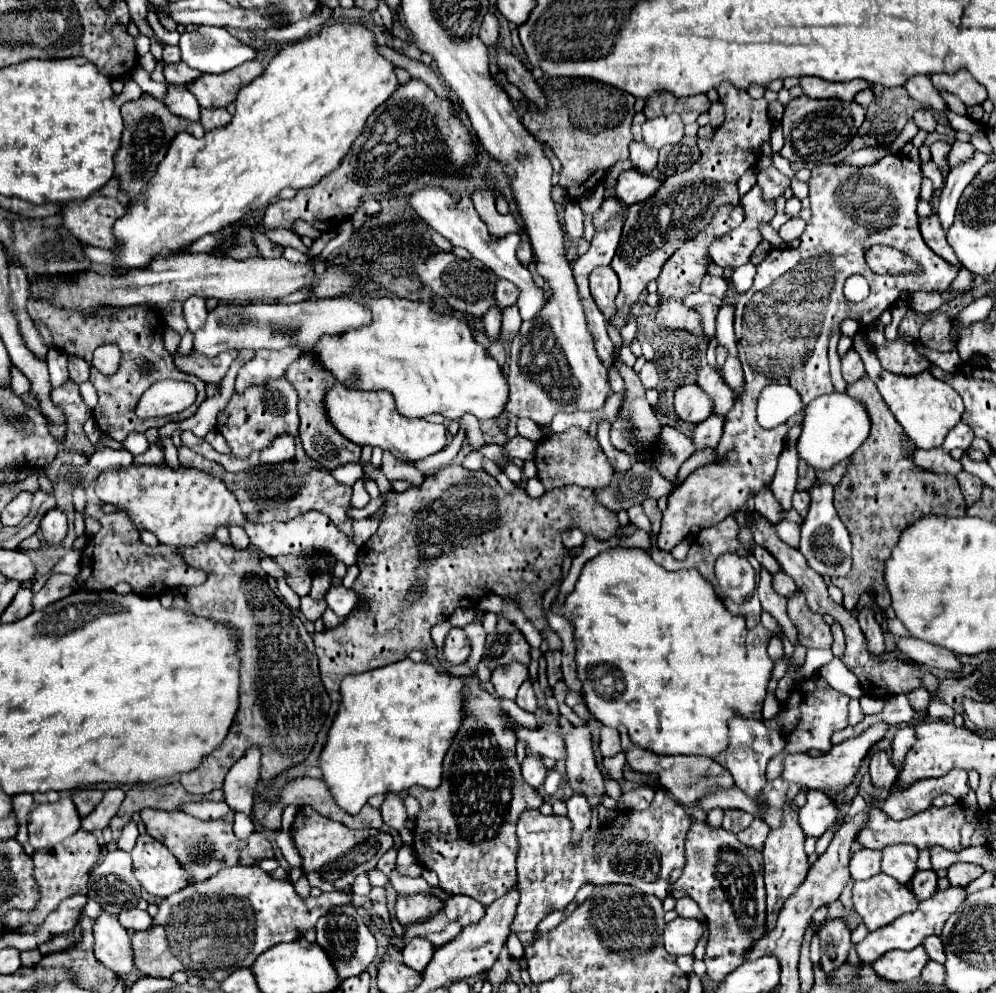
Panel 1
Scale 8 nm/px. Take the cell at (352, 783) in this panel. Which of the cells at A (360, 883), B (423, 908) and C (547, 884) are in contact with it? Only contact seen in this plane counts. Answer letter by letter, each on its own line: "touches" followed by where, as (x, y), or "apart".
A: apart
B: apart
C: apart

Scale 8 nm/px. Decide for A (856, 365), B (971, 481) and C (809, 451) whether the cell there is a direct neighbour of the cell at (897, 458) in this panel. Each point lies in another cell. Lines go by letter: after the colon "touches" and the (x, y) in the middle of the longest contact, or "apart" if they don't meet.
A: touches (856, 379)
B: touches (960, 490)
C: touches (868, 418)

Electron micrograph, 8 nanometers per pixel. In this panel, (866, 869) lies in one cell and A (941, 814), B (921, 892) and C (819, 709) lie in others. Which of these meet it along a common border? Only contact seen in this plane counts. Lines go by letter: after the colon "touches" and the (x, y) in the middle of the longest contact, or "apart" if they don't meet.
A: touches (871, 848)
B: apart
C: apart

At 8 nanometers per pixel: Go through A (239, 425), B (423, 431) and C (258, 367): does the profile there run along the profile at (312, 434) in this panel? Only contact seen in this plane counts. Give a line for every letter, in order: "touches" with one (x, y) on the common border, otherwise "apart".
A: touches (297, 402)
B: touches (329, 421)
C: touches (290, 365)

